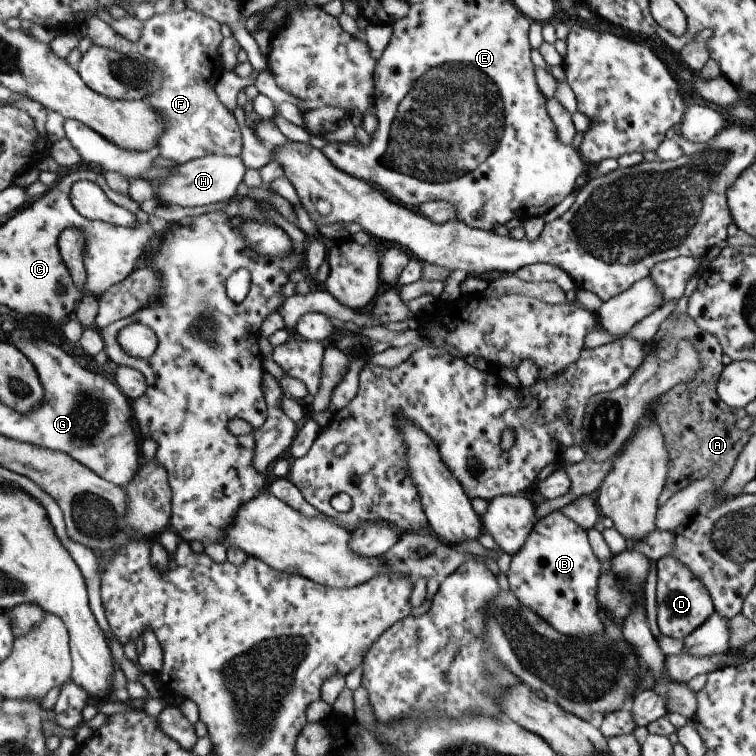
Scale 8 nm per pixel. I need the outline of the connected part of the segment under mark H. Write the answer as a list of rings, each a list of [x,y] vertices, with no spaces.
[[[207,155],[189,163],[176,165],[163,179],[155,179],[151,184],[156,188],[158,200],[164,204],[178,204],[187,208],[192,206],[207,206],[207,204],[219,204],[233,199],[243,178],[247,167],[242,157],[230,157],[229,155]]]

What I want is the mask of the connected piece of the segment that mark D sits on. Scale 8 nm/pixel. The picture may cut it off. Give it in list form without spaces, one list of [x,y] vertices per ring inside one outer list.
[[[667,554],[656,560],[656,624],[661,635],[684,639],[714,611],[706,588],[675,557]]]

